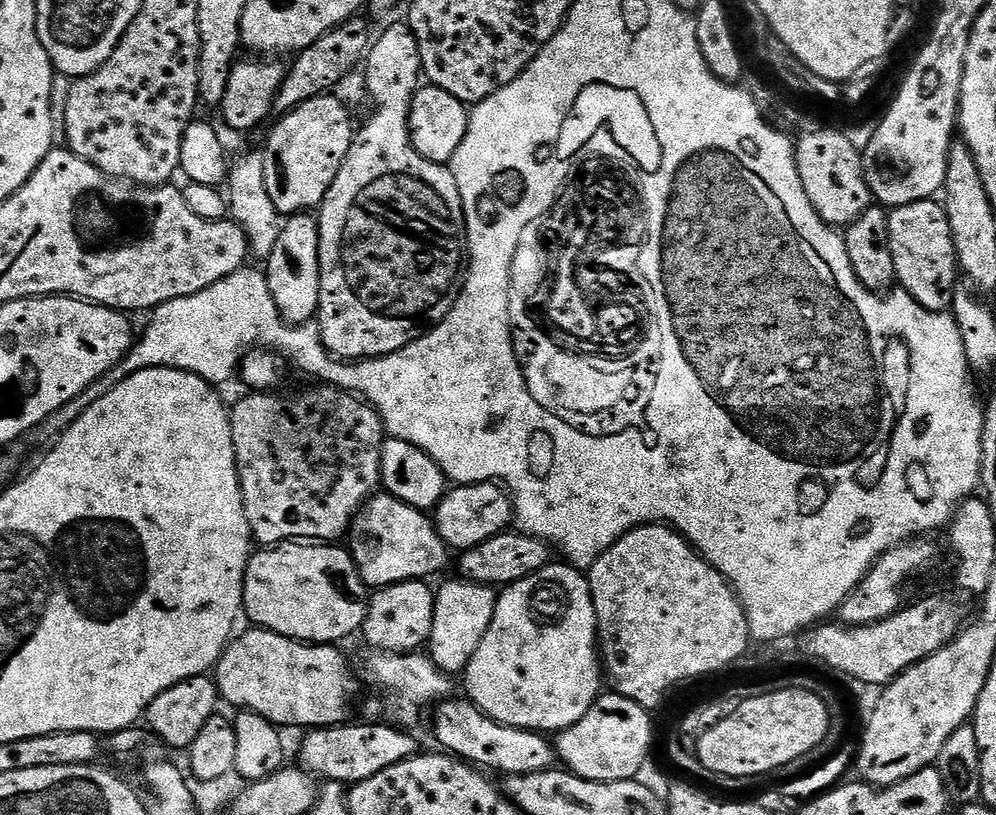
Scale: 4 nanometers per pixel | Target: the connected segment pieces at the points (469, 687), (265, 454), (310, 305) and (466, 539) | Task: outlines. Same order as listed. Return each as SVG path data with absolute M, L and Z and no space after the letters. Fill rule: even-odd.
M560 562L548 563L545 568L538 570L534 574L530 574L530 578L522 578L518 582L507 585L497 595L496 609L494 610L494 618L490 618L490 626L486 630L486 634L482 638L482 642L478 642L478 650L474 650L474 658L470 658L468 667L462 673L464 679L464 688L467 699L471 700L477 708L481 708L483 712L492 720L497 720L500 724L505 724L511 728L527 728L529 732L539 732L541 734L559 734L564 729L574 726L585 714L590 710L590 706L596 701L597 696L601 695L600 676L602 680L602 660L598 655L598 633L596 630L596 611L594 610L594 602L590 594L590 586L588 585L587 575L581 569L567 563Z
M316 386L305 392L292 392L287 396L281 390L256 390L230 408L230 426L234 438L234 454L236 455L236 469L242 490L242 502L246 510L246 522L252 531L253 541L260 546L283 544L285 540L299 540L301 542L336 542L347 533L348 526L356 517L360 507L370 499L381 487L380 455L386 439L384 423L380 415L367 400L350 392L343 392L341 388L331 386Z
M297 214L283 221L278 242L266 261L266 275L270 294L274 294L274 306L286 324L307 324L317 319L320 311L320 225L312 214Z
M496 482L449 487L434 509L434 523L438 534L452 550L478 546L486 542L486 538L505 531L513 520L511 495Z

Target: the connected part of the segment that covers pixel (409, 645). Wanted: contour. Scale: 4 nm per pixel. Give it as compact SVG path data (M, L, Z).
M407 580L373 591L368 601L362 637L377 652L415 652L423 649L434 626L435 591L422 580Z

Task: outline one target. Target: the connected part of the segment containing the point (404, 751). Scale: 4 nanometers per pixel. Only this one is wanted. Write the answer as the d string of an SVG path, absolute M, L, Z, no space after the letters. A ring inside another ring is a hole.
M345 722L337 724L335 728L313 728L305 731L303 733L304 741L300 744L299 767L321 781L337 780L342 785L351 786L366 778L374 778L374 774L378 774L398 762L406 762L411 756L415 756L421 751L420 744L412 737L415 735L411 731L394 728L383 722L375 722L376 724L352 723Z

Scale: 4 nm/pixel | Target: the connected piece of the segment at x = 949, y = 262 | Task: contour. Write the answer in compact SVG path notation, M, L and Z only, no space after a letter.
M939 199L919 200L898 206L888 212L890 222L890 254L894 254L896 284L914 302L931 312L948 312L958 291L956 247L950 234L950 222Z

